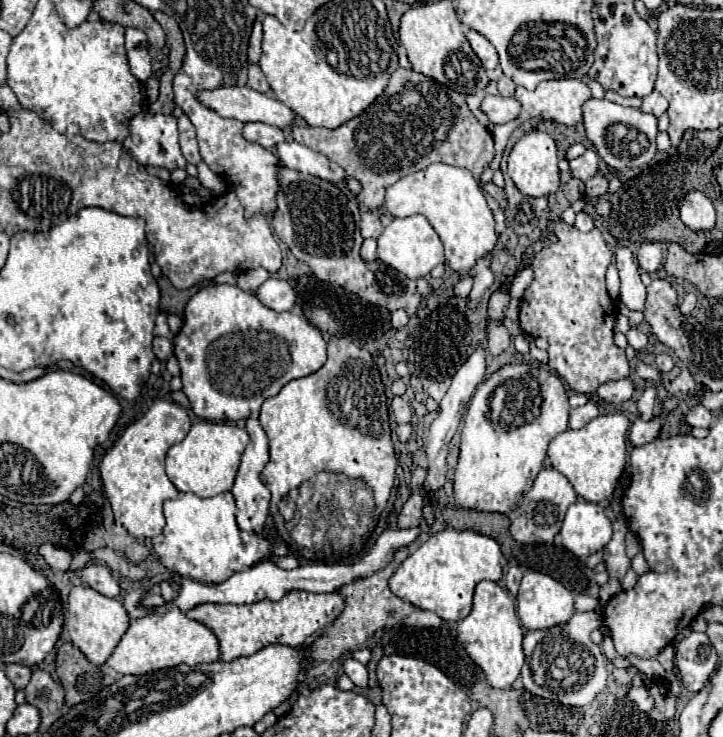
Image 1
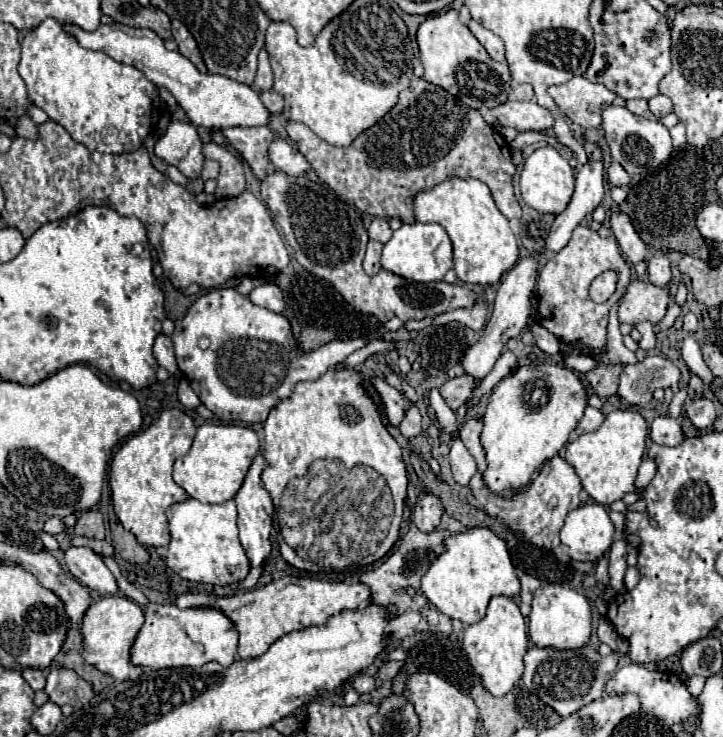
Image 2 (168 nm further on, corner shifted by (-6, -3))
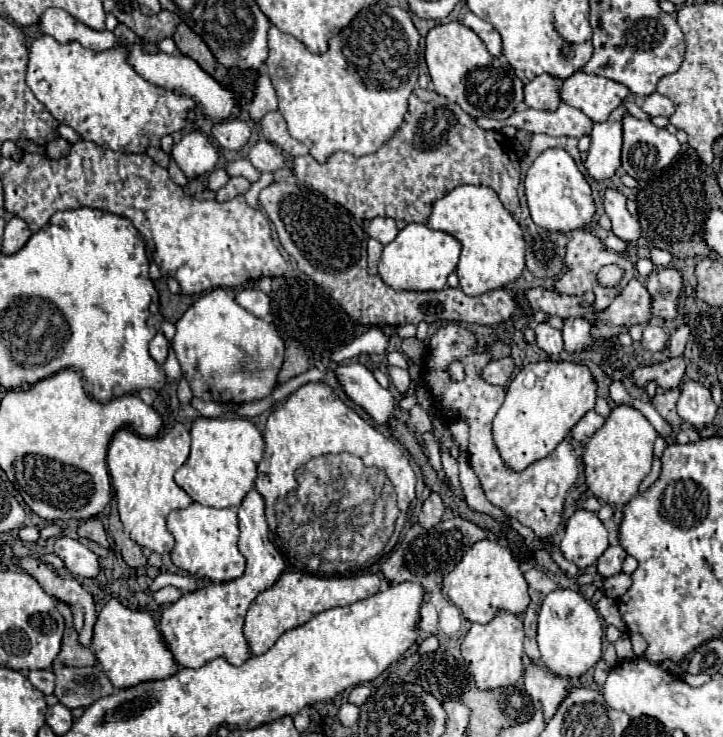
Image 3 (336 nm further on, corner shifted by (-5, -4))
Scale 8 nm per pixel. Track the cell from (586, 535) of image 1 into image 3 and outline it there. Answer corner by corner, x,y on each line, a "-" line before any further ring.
576,509
568,519
562,533
560,551
562,555
576,563
578,569
586,569
608,549
608,529
598,519
596,513
586,509

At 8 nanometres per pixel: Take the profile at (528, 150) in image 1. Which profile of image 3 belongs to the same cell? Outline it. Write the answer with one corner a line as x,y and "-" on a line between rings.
546,149
536,157
526,173
524,191
534,223
548,231
566,233
584,227
592,221
596,211
586,177
578,171
574,159
564,149

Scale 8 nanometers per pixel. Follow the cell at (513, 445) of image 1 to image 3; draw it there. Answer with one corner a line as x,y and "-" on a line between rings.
538,361
526,365
508,385
506,399
492,421
494,445
508,469
520,473
550,455
570,429
594,409
596,381
588,367
568,361

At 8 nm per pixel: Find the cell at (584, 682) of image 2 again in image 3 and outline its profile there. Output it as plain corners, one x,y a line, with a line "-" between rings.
528,663
524,669
524,689
526,693
542,705
544,721
552,719
558,711
560,703
566,699
570,687
578,687
582,679
578,677
562,677
548,671
542,663

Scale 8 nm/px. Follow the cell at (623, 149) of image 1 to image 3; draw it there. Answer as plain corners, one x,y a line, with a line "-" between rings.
624,115
622,119
622,129
624,129
624,147
622,147
622,167
624,171
634,177
636,181
646,181
650,179
656,171
664,169
670,165
670,161
678,155
680,143
678,139
668,133
668,129
654,127
650,121
636,119
632,115

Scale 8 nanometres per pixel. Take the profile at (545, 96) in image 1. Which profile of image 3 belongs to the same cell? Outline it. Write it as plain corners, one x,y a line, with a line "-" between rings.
574,73
560,87
562,103
580,109
594,123
602,123
628,97
628,89
606,77

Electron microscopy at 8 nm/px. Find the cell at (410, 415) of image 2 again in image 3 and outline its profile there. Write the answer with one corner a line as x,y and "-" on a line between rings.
388,367
388,375
390,375
390,381
394,383
394,387
398,389
400,395
406,395
408,387
410,387
410,375
406,369
400,369
400,367

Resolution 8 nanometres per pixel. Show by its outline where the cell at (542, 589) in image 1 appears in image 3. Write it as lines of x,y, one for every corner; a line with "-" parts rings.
560,589
544,597
538,613
538,647
542,653
542,663
550,671
558,675
582,677
602,657
602,635
604,629
596,609
580,593

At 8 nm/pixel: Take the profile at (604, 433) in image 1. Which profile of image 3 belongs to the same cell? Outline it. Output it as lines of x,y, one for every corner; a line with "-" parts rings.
618,405
608,415
602,429
598,429
586,443
582,451
586,485
596,499
610,505
626,505
636,493
642,479
652,467
652,447
658,433
648,423
648,419
630,405

